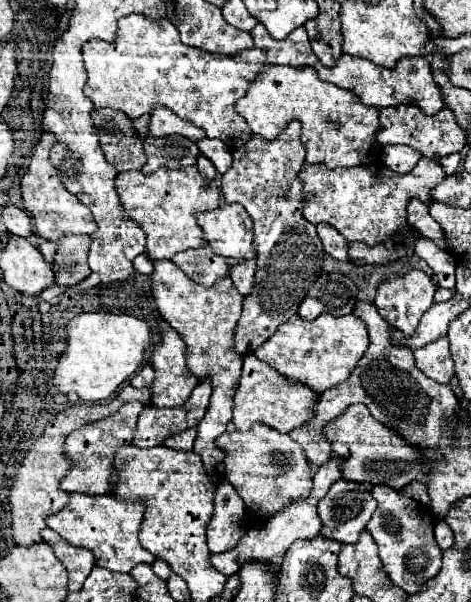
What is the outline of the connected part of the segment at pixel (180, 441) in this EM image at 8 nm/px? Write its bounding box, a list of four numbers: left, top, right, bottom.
[163,427,197,451]

